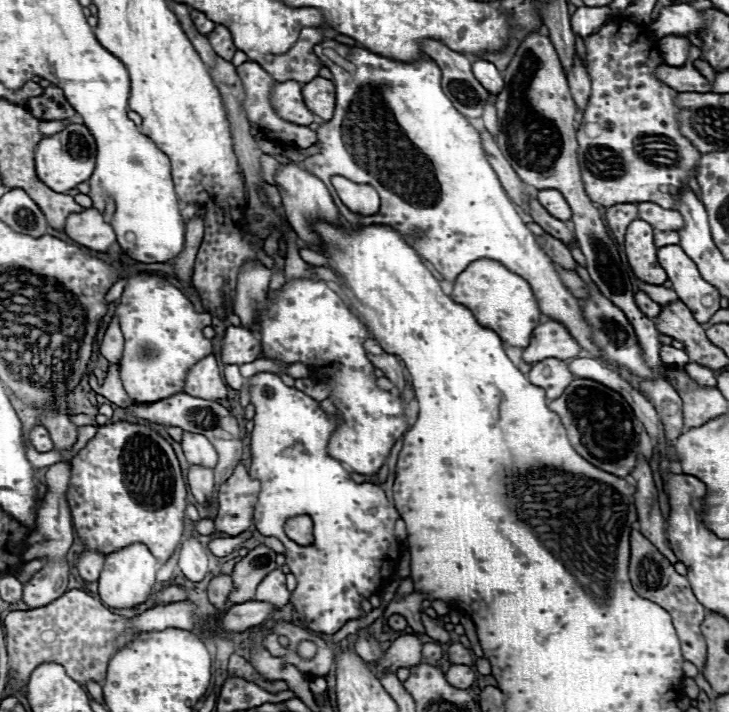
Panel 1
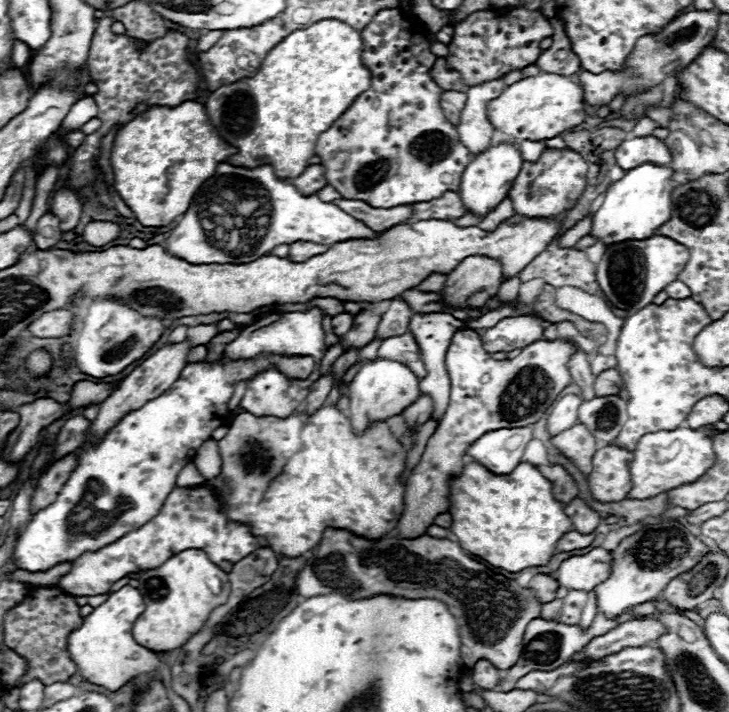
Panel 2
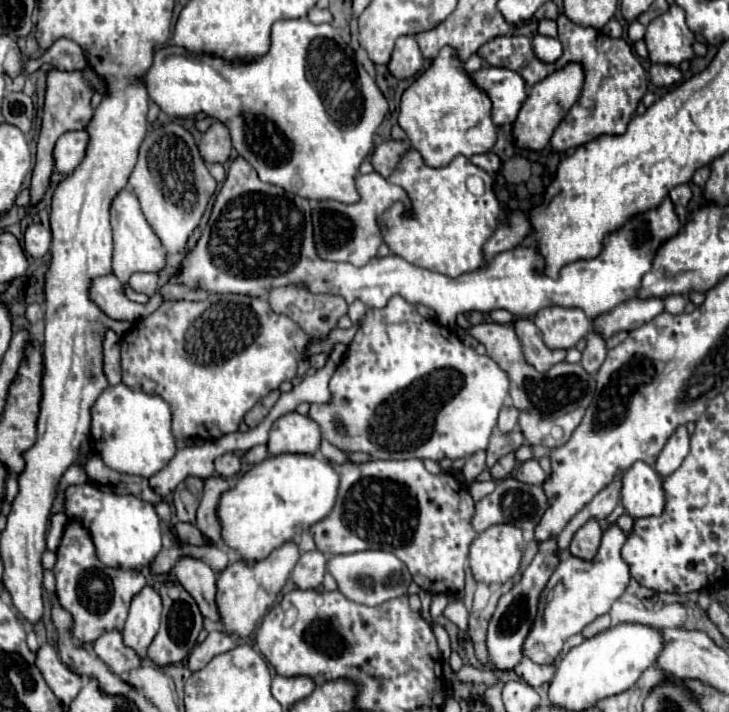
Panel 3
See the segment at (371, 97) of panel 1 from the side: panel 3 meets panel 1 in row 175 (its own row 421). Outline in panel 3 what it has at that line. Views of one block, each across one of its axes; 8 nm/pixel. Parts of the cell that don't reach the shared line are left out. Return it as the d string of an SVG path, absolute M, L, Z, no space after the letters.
M394 296L386 308L370 308L330 380L330 402L310 404L308 416L320 426L322 438L340 450L364 452L372 458L458 460L486 450L498 412L508 396L506 374L490 356L476 354L448 328L426 320L414 304Z

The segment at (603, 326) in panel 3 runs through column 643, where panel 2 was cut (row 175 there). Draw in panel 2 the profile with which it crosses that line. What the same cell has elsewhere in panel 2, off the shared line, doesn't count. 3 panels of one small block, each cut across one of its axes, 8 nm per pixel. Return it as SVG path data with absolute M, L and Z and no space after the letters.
M312 164L308 166L298 178L292 180L294 186L302 192L302 194L314 194L318 190L322 190L328 182L324 176L324 166L322 164Z

